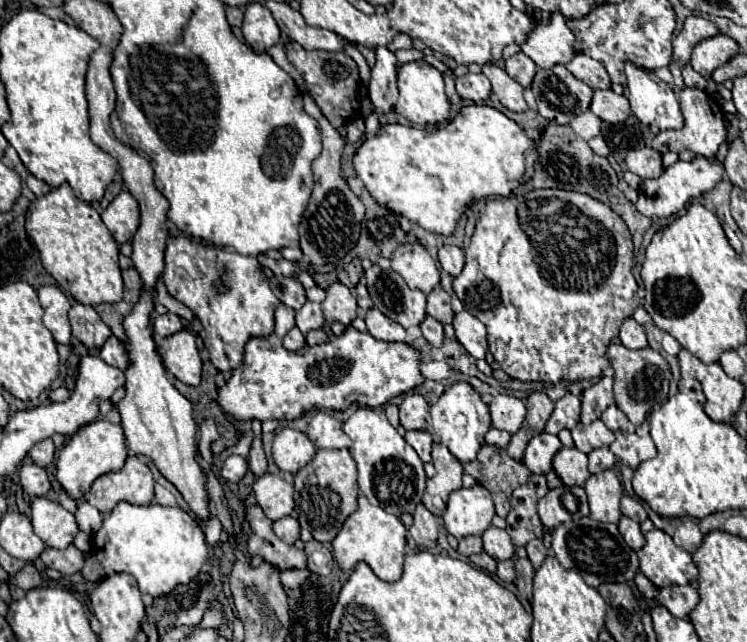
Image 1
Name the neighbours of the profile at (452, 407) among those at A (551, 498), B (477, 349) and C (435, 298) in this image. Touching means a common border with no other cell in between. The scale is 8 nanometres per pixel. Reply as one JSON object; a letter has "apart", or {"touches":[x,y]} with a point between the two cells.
{"A":"apart","B":"apart","C":"apart"}

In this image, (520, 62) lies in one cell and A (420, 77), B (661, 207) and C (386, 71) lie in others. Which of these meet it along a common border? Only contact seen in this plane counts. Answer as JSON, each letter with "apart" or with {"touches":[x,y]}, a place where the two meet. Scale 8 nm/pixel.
{"A":"apart","B":"apart","C":"apart"}

